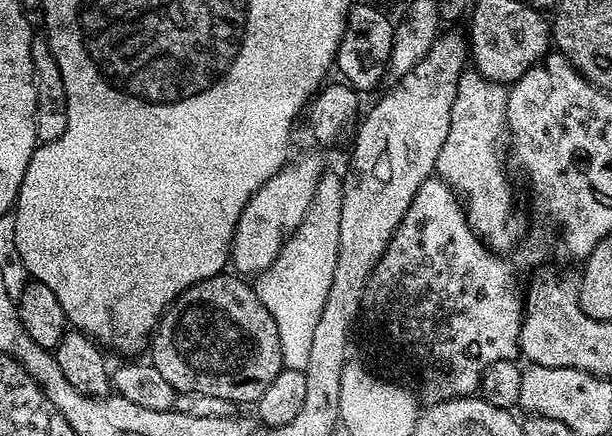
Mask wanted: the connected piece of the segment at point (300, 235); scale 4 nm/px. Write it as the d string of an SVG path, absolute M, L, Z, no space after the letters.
M323 175L319 179L307 217L288 236L275 261L254 281L256 294L261 302L265 302L265 310L273 314L273 322L277 322L277 334L281 338L281 358L285 368L303 369L309 362L313 334L321 319L325 298L329 298L329 286L333 286L333 270L337 270L342 197L342 179L338 175Z

